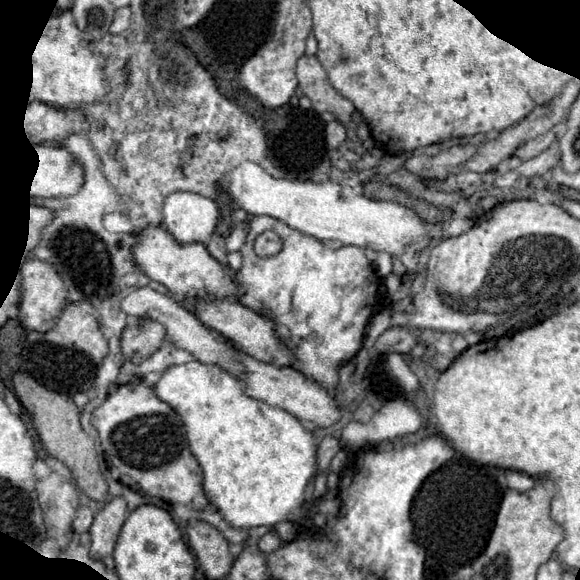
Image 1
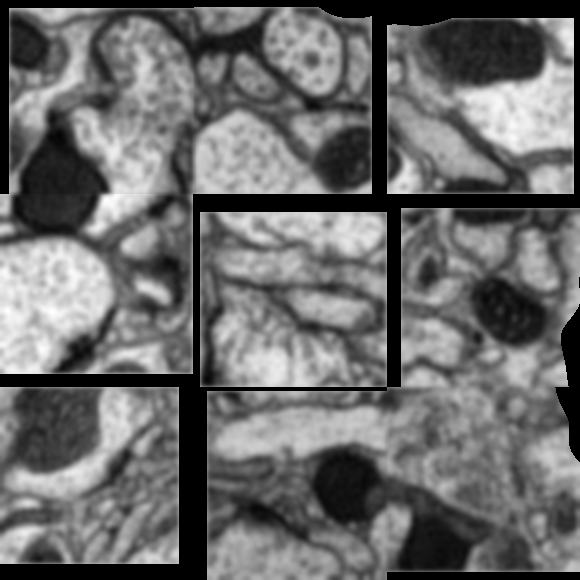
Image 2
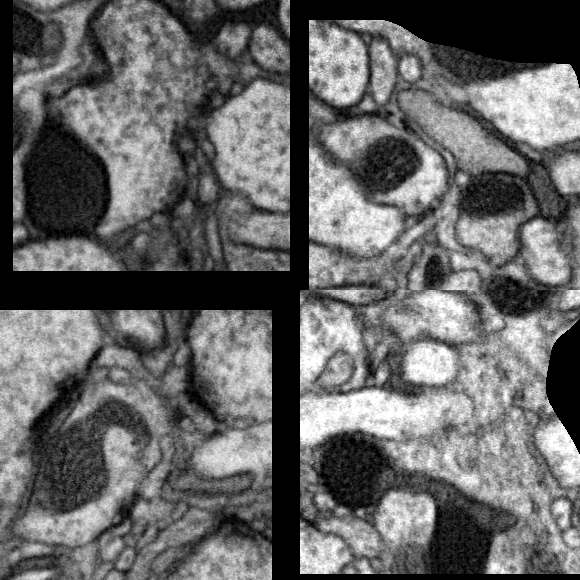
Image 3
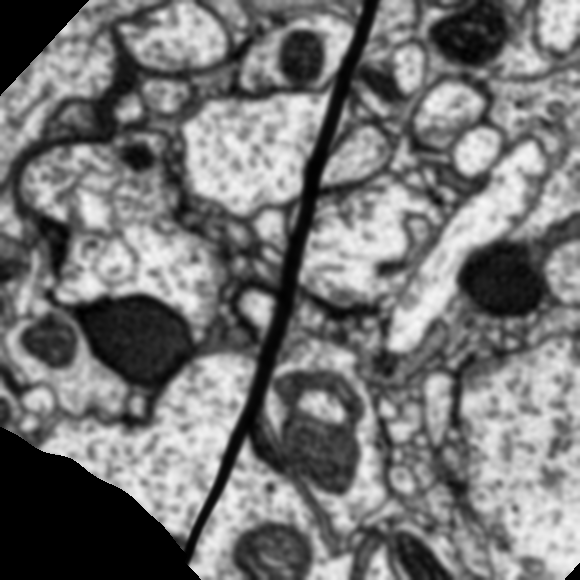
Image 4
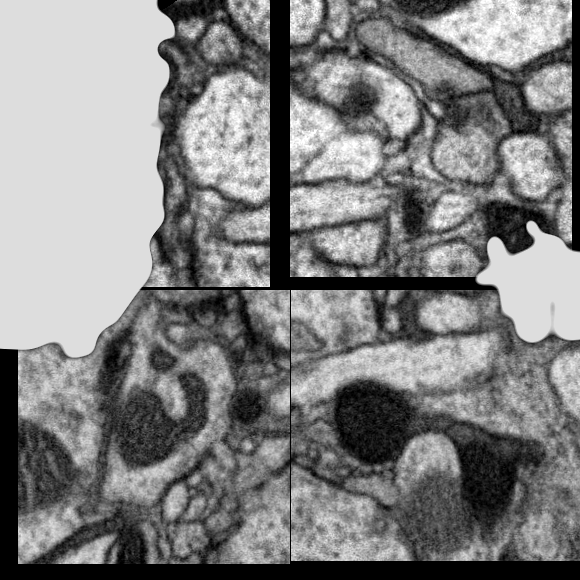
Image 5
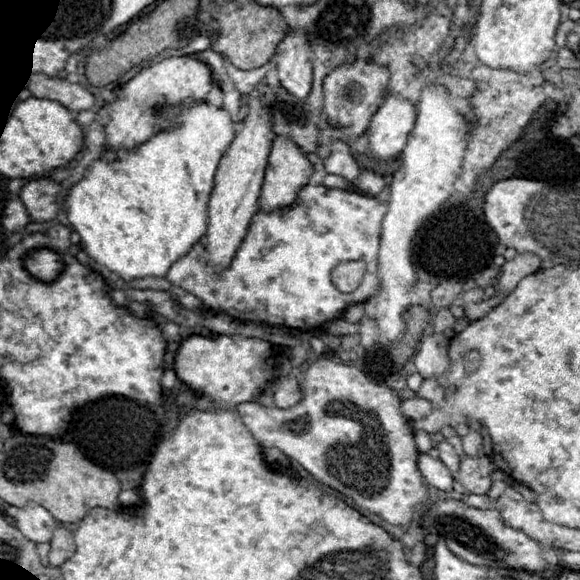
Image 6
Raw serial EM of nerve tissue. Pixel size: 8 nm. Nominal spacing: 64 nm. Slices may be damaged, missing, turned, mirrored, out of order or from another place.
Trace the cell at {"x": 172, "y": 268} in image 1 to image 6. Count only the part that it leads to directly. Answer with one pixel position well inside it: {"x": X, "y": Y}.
{"x": 354, "y": 91}

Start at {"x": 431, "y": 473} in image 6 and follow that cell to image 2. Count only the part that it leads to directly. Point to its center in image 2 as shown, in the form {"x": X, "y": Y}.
{"x": 105, "y": 508}

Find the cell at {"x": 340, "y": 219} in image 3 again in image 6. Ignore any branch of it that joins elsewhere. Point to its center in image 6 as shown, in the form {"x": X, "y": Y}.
{"x": 137, "y": 211}

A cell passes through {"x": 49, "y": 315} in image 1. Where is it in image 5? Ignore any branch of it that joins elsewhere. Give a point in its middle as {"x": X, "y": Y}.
{"x": 529, "y": 160}

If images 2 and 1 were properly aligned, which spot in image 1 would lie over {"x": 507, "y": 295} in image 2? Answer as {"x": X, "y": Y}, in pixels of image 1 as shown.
{"x": 76, "y": 273}

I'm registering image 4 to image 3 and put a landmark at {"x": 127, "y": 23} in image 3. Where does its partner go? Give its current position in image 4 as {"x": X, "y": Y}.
{"x": 44, "y": 183}

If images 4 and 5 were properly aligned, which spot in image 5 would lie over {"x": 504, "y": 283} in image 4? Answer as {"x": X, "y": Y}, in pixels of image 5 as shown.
{"x": 370, "y": 426}

